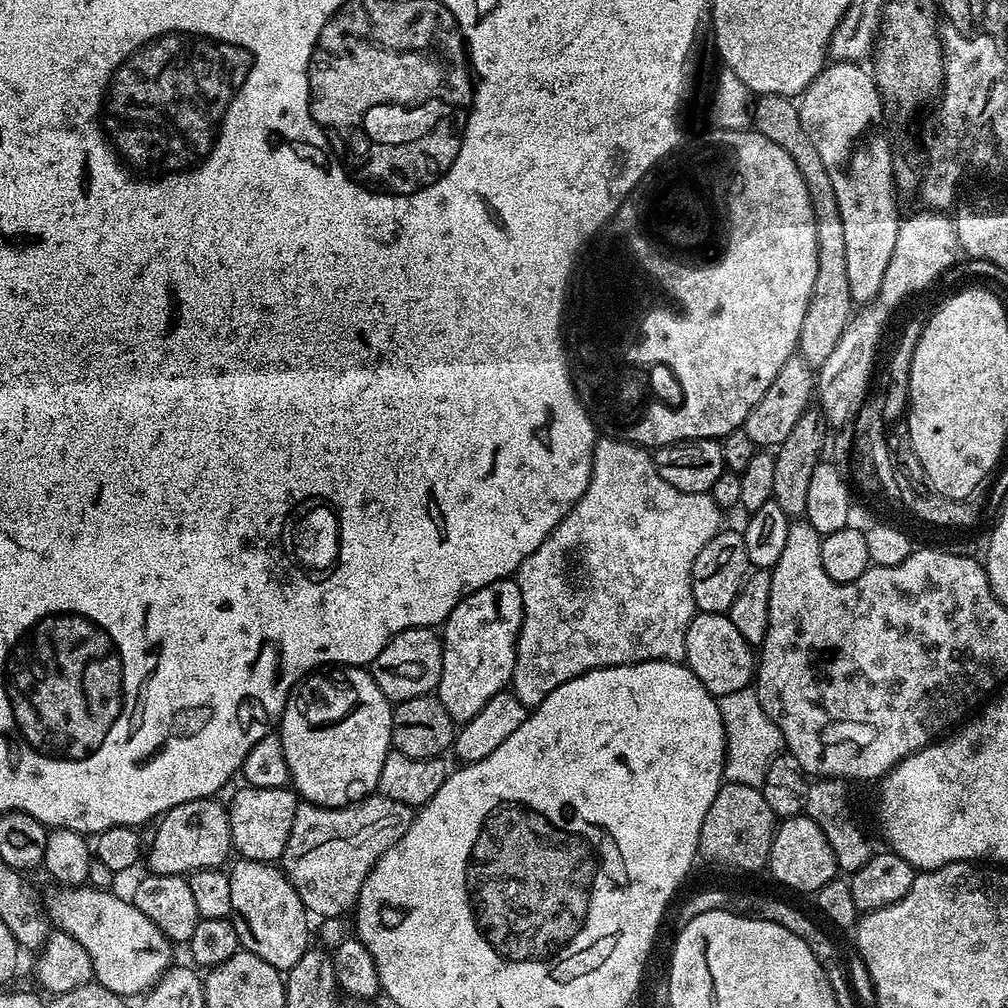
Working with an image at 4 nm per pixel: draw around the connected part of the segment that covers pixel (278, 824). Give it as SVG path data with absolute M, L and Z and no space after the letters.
M240 786L227 805L233 849L246 860L279 861L286 850L286 838L294 826L298 797L291 787L250 788Z

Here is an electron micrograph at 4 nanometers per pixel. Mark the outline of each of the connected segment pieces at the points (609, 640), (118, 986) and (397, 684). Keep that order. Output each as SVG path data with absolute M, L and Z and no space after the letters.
M619 438L597 439L596 449L592 455L592 477L582 498L578 498L576 505L561 518L556 529L542 542L542 546L538 546L538 550L534 550L534 554L530 554L530 558L526 558L514 573L518 590L522 590L524 607L522 626L516 639L516 661L510 681L510 690L518 698L518 702L522 702L530 710L534 709L543 702L546 694L558 690L562 682L570 682L570 678L578 678L590 670L637 664L647 660L683 661L686 654L686 630L698 611L692 593L694 558L698 558L698 550L702 550L702 546L706 546L706 542L710 542L710 538L714 538L714 534L722 530L720 516L722 509L716 505L711 494L683 492L670 486L670 482L666 482L666 478L658 474L649 449Z
M64 886L46 900L46 907L51 923L59 931L70 934L82 946L86 946L86 952L92 959L92 975L95 983L106 986L114 994L125 998L139 997L154 987L169 968L173 967L172 951L174 945L168 940L166 934L138 910L131 899L115 896L112 890L94 888L91 886Z
M411 628L405 632L399 632L391 642L384 647L382 654L372 661L370 671L374 682L378 682L380 689L386 693L388 699L393 702L409 700L415 696L426 696L435 693L440 686L442 674L442 654L444 646L436 628Z

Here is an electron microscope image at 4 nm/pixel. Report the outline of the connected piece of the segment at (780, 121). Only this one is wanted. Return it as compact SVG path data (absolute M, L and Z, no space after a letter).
M778 94L760 96L751 105L751 123L755 131L770 138L770 142L778 142L778 146L782 146L782 150L786 150L786 154L794 158L794 166L798 166L798 172L802 174L810 194L818 234L818 274L814 274L814 290L806 306L806 318L802 318L798 352L809 368L819 370L826 358L834 354L834 346L838 346L838 338L842 338L842 330L846 330L854 312L850 277L846 271L846 238L842 214L838 211L838 198L834 194L833 184L830 183L830 173L818 155L818 149L814 142L810 142L806 130L802 130L800 109L795 99Z

